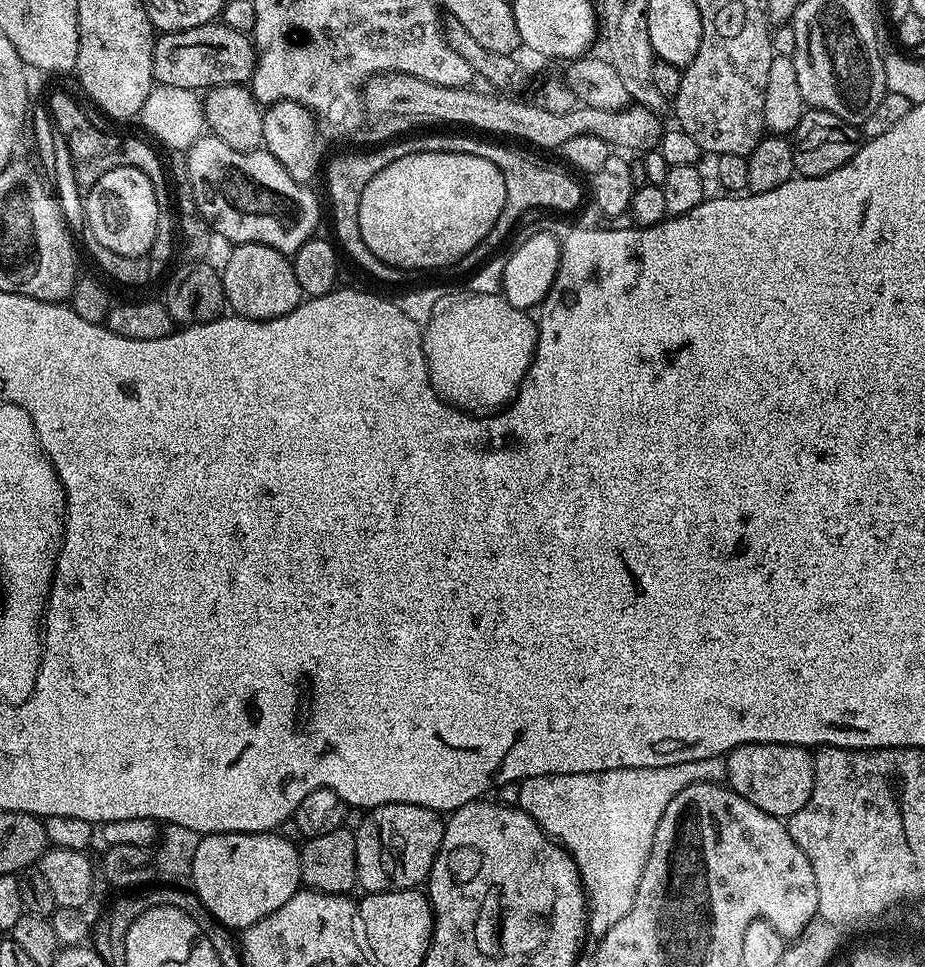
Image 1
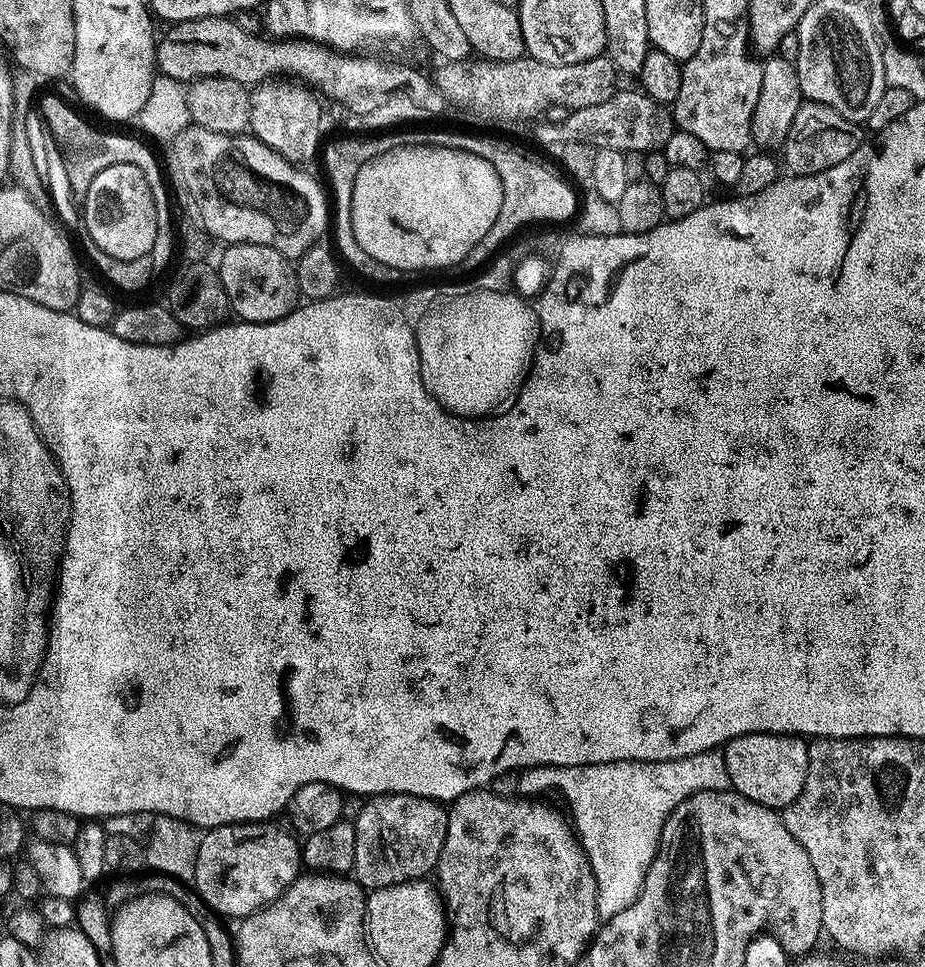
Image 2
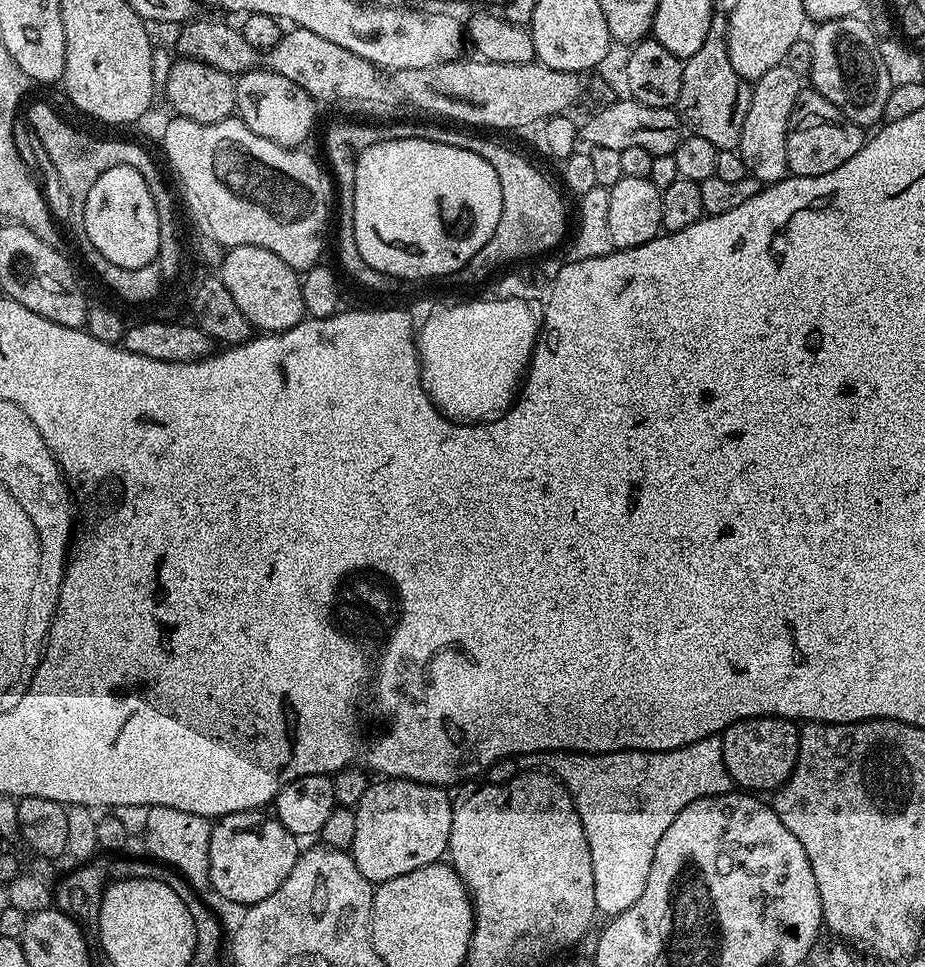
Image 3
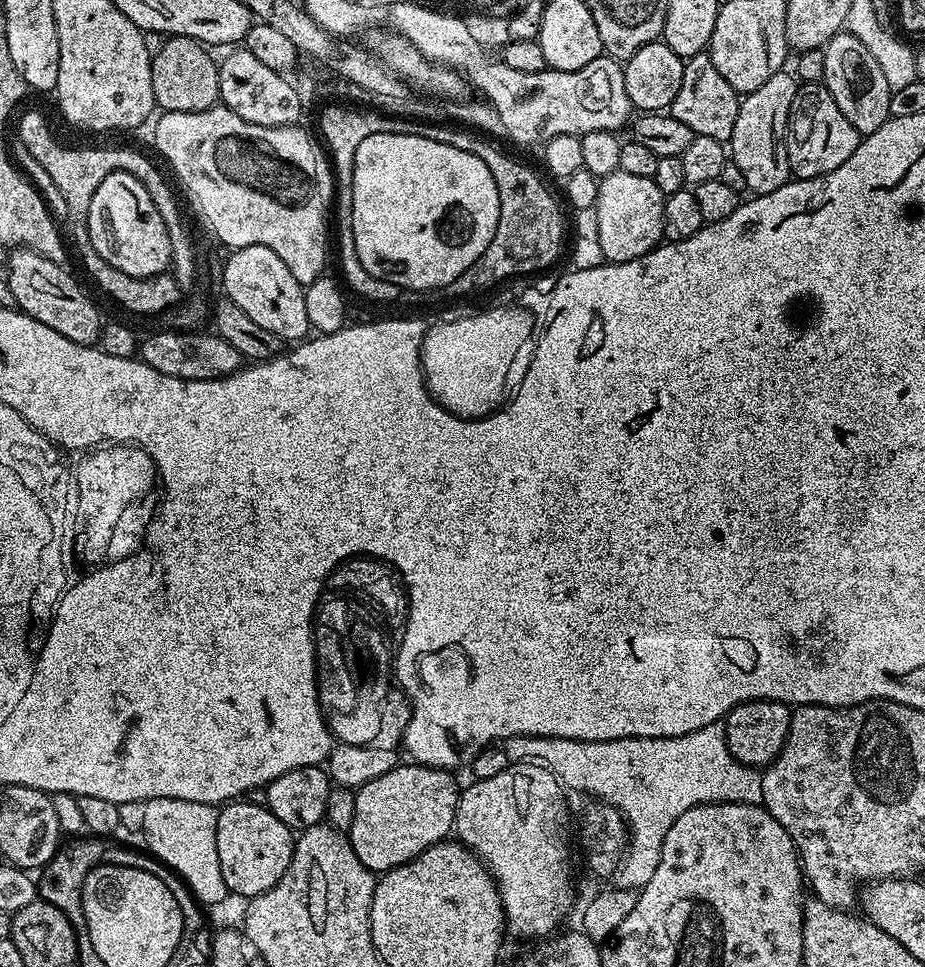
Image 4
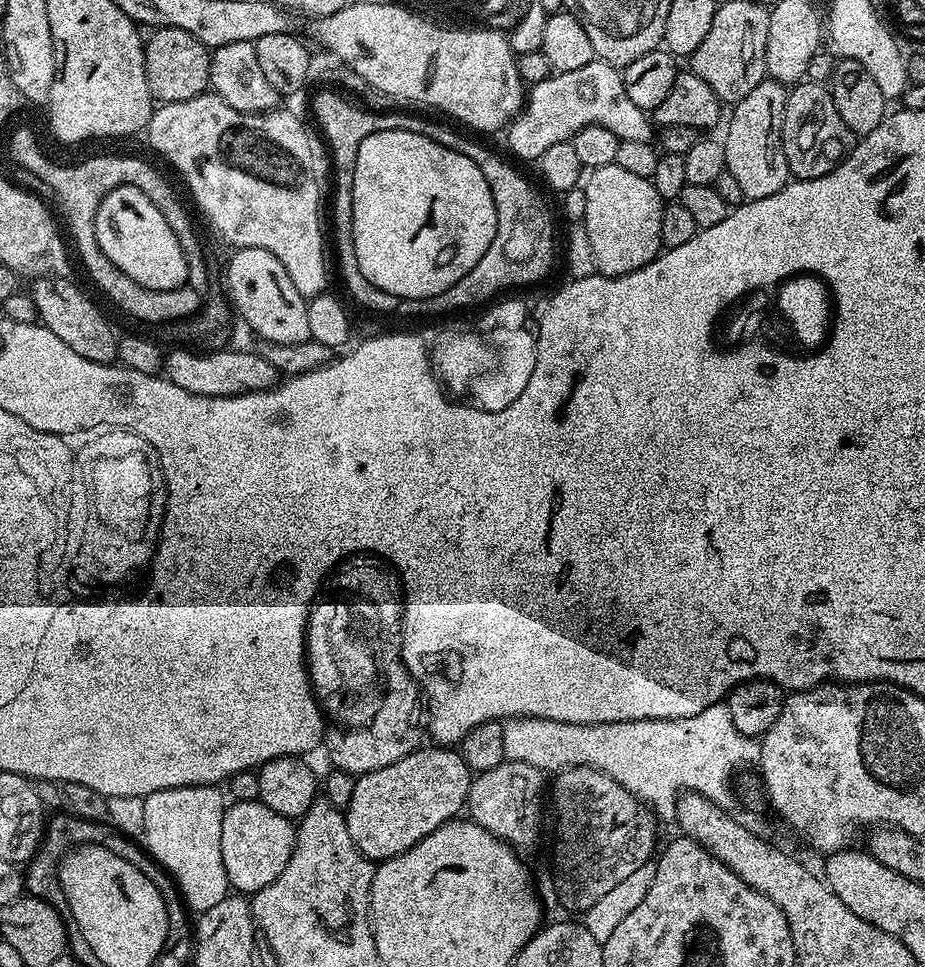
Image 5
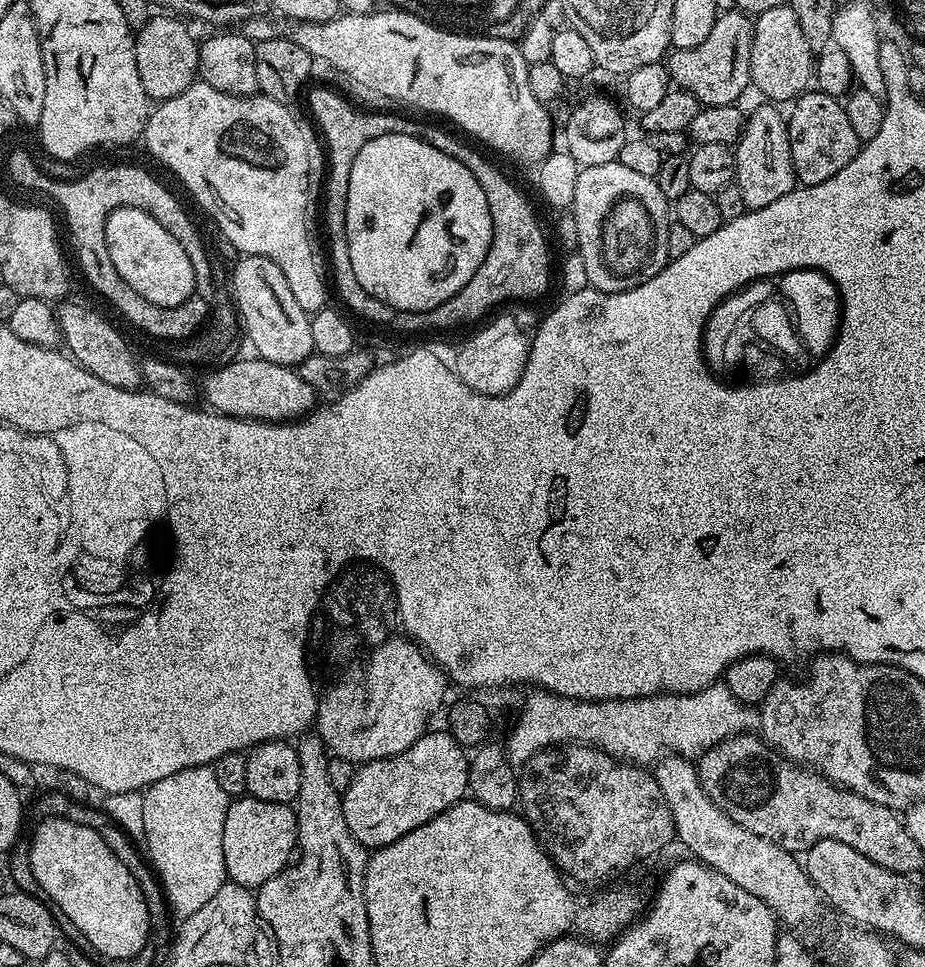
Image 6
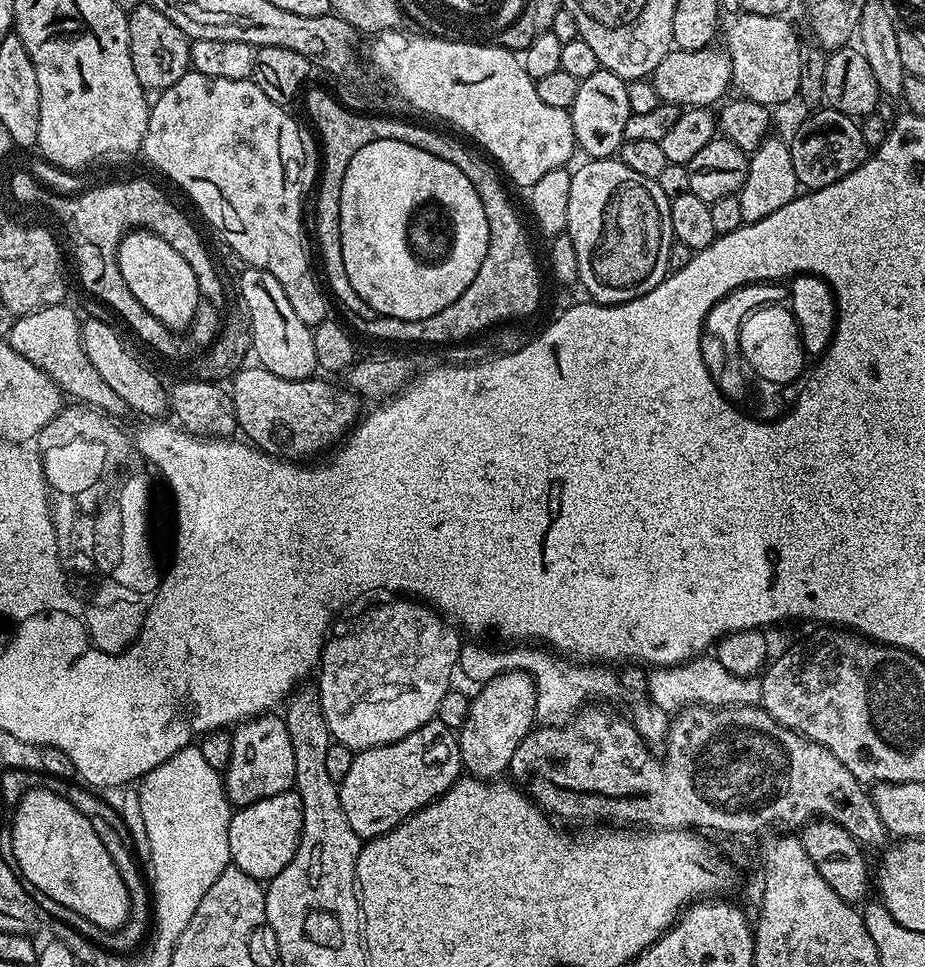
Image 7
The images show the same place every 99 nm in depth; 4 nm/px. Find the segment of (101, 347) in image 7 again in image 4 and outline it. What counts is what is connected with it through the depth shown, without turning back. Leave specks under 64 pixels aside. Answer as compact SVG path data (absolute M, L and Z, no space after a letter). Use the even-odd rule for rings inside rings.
M16 250L11 255L6 279L16 299L16 307L50 326L50 330L58 330L58 334L70 338L70 342L95 345L102 327L100 312L95 302L84 293L83 286L63 268L65 265L27 250Z

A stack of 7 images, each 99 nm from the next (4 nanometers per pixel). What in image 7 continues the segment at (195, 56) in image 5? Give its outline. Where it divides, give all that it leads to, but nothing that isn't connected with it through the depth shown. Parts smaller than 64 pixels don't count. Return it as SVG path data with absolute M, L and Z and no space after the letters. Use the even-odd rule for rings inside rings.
M142 2L137 8L128 12L128 33L130 34L130 58L134 62L134 74L138 74L138 82L144 89L163 90L174 86L178 78L182 78L190 70L188 59L190 58L190 43L188 35L162 10L154 10L147 2Z

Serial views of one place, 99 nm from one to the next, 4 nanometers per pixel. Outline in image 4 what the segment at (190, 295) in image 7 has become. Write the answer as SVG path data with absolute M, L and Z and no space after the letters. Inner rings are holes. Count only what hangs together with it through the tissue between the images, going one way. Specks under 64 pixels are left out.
M112 172L106 178L102 178L98 190L94 190L94 198L90 198L88 232L90 241L94 244L94 249L98 250L98 254L106 258L110 266L117 267L125 274L147 278L169 271L172 254L167 228L145 186L128 172Z

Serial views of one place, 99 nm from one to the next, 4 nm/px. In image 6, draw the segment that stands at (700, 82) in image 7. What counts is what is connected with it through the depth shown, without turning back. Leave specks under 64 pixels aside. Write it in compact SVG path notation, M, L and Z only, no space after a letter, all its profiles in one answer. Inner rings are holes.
M739 10L720 12L714 22L714 30L710 30L709 36L699 46L677 48L667 57L671 83L694 94L704 106L736 104L739 96L752 84L750 50L753 27L753 21Z

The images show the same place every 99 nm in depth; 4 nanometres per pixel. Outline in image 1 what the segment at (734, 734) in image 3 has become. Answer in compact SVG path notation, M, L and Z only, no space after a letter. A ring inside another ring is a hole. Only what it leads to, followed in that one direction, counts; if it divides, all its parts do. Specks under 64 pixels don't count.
M743 744L727 753L727 787L771 816L798 814L814 790L814 756L796 744Z

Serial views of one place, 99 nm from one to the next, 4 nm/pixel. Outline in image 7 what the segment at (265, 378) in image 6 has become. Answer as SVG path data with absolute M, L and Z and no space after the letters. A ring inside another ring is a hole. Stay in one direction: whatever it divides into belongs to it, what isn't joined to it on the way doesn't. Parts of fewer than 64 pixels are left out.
M245 367L236 373L230 384L237 429L241 433L245 432L249 436L245 437L260 451L268 452L271 456L278 456L282 460L304 462L307 461L307 456L312 456L315 452L327 453L333 446L339 445L352 431L357 423L358 415L356 416L356 404L352 401L354 396L351 391L343 387L340 389L336 384L327 384L326 381L320 379L278 378L278 374L270 374L270 370L265 368Z

